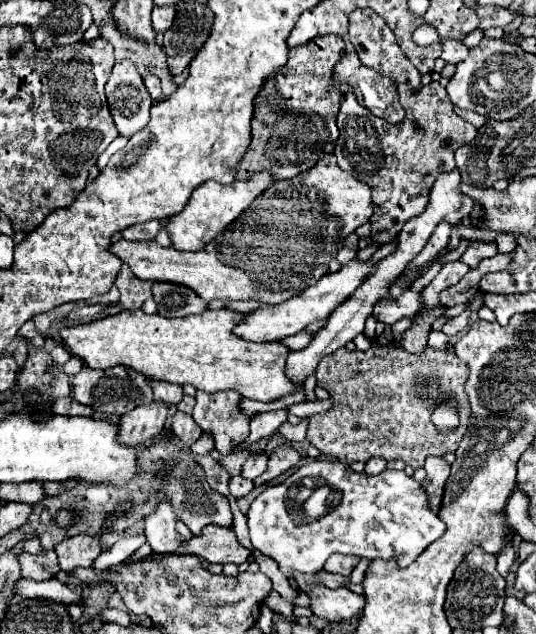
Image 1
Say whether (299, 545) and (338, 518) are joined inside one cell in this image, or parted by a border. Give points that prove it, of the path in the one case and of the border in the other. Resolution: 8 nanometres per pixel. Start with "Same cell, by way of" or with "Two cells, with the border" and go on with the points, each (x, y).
Same cell, by way of (321, 534)

